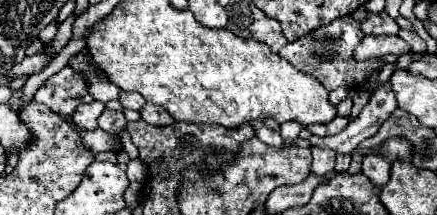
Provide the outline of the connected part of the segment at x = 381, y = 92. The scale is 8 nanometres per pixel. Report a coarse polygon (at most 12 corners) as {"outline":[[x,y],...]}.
{"outline":[[390,82],[368,104],[342,132],[312,135],[310,144],[350,154],[394,112]]}

